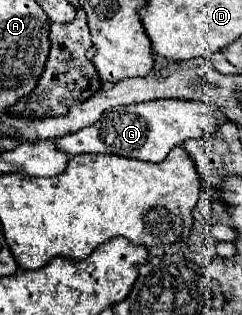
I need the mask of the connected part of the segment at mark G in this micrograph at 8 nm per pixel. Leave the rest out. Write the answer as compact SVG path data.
M159 99L147 103L133 103L125 107L117 107L101 117L93 127L85 127L77 133L65 135L55 141L65 153L81 155L121 155L141 161L159 163L167 157L167 153L181 145L187 139L201 139L201 135L215 135L219 129L213 111L197 101L181 101L181 99Z

